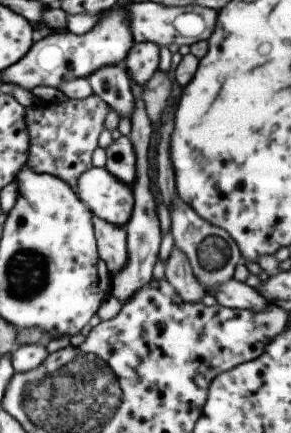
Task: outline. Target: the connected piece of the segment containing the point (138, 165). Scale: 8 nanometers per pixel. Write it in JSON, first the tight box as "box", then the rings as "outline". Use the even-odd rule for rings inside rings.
{"box":[111,81,161,303],"outline":[[[132,81],[133,95],[135,96],[136,106],[130,119],[132,123],[129,139],[134,147],[136,155],[135,171],[136,178],[132,185],[134,193],[134,208],[129,221],[125,225],[127,257],[124,261],[124,267],[112,278],[111,295],[115,296],[120,302],[125,303],[137,290],[140,290],[145,284],[152,280],[153,266],[159,258],[159,245],[161,243],[161,225],[157,216],[156,199],[151,192],[151,178],[149,178],[149,138],[151,137],[151,121],[147,116],[145,102],[141,97],[142,87]]]}

